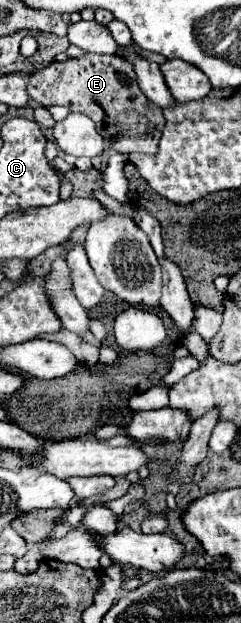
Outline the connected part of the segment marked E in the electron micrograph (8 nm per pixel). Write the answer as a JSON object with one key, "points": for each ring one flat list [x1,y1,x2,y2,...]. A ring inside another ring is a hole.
{"points":[[84,54,80,58,68,58,64,62,52,62,28,76,26,84,28,94,42,106,66,106,70,112,80,112,86,114,88,118,94,120,96,130,100,136,106,140,106,144,122,154,148,154,154,156,158,152,158,142,160,134,164,130,164,116,162,108,156,108,144,92,140,92,136,84,136,74,132,70,132,64,126,62,118,54],[120,110,136,110,150,120,150,138,148,140,134,140,126,142,126,138,120,138,114,130,114,118,120,114]]}

